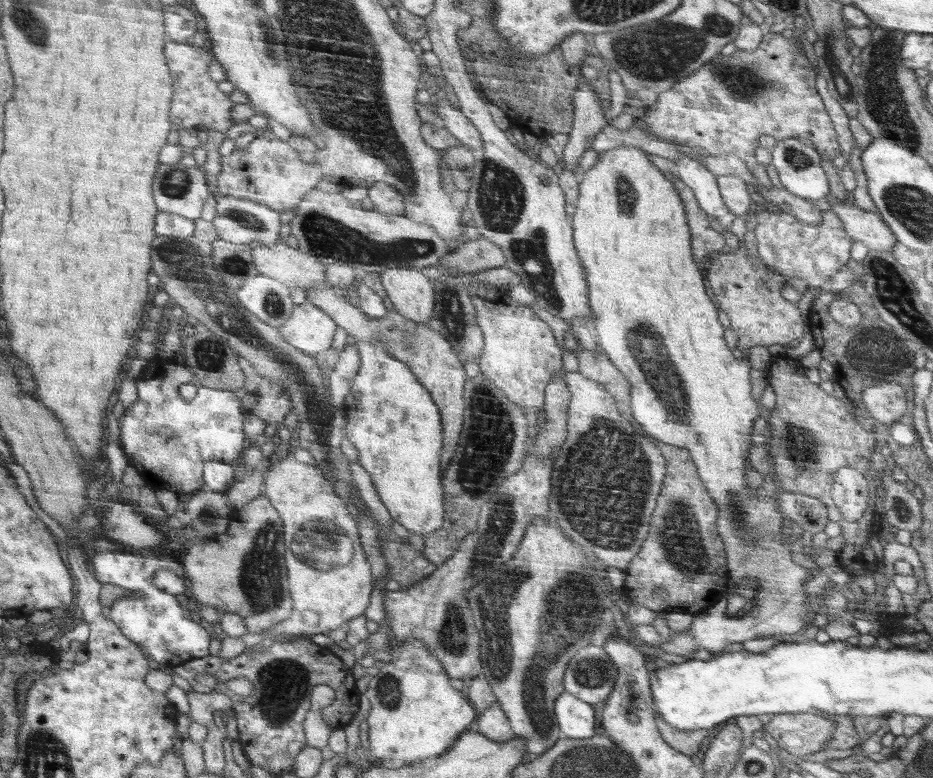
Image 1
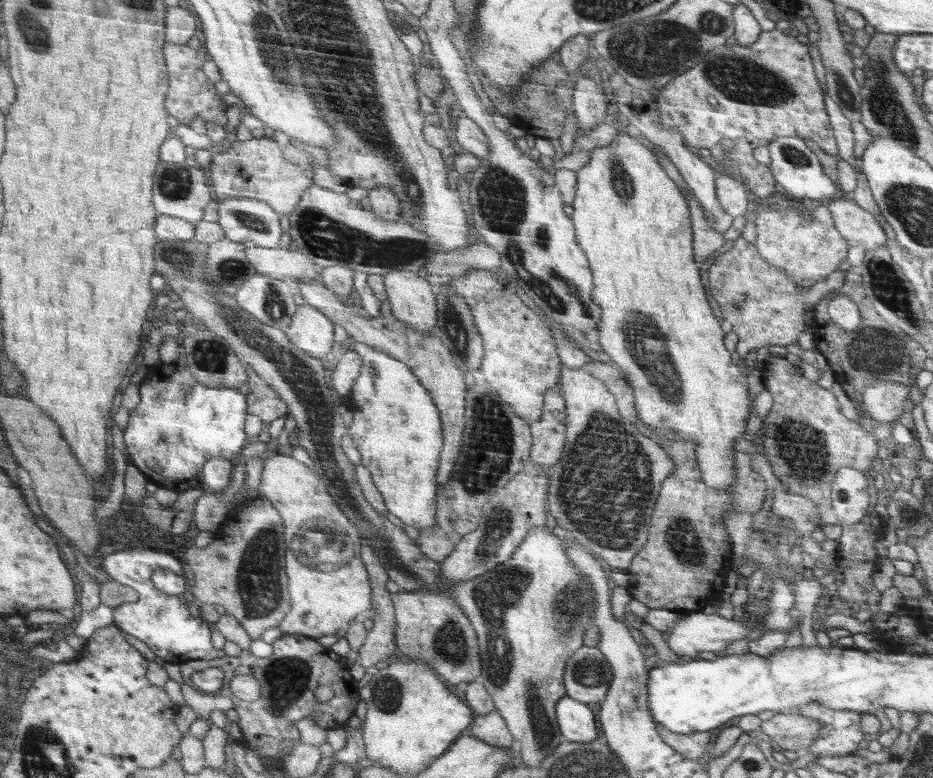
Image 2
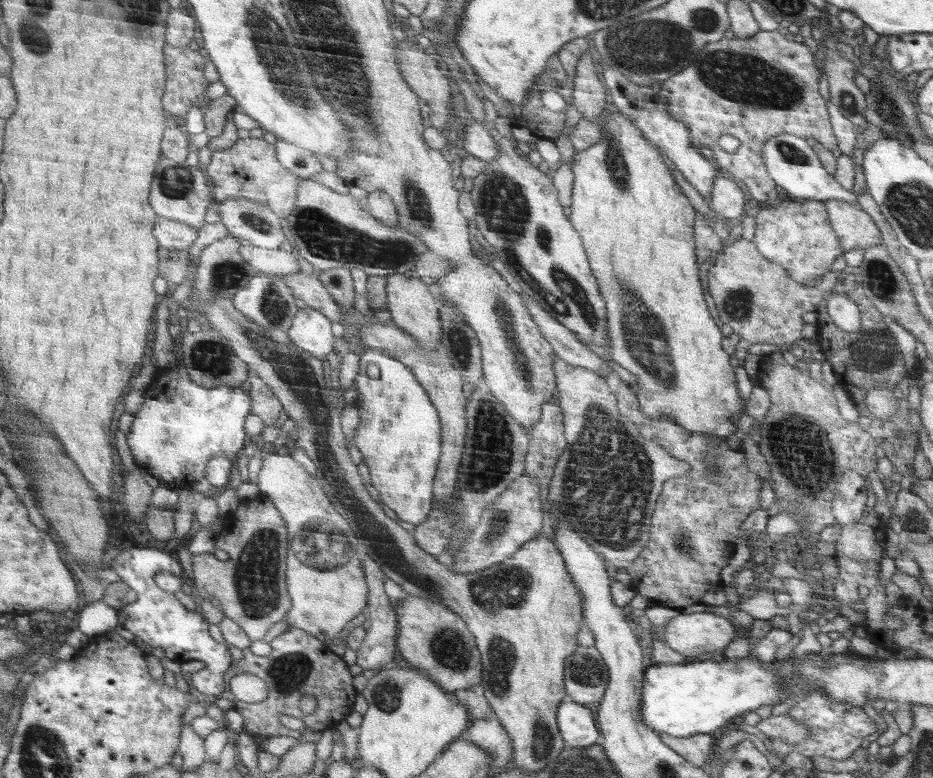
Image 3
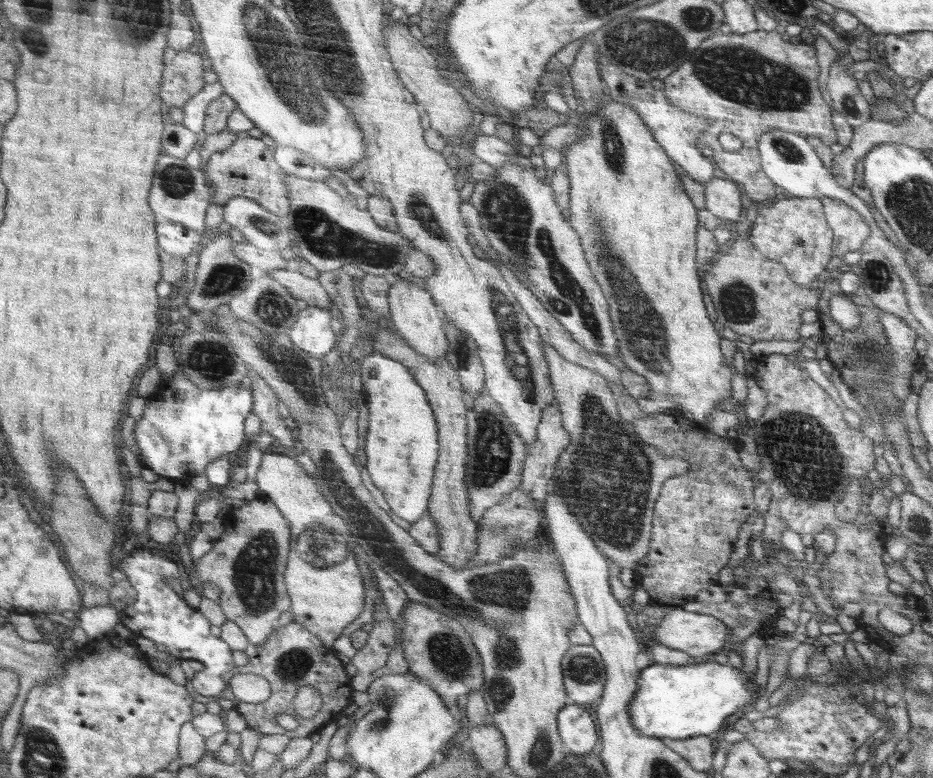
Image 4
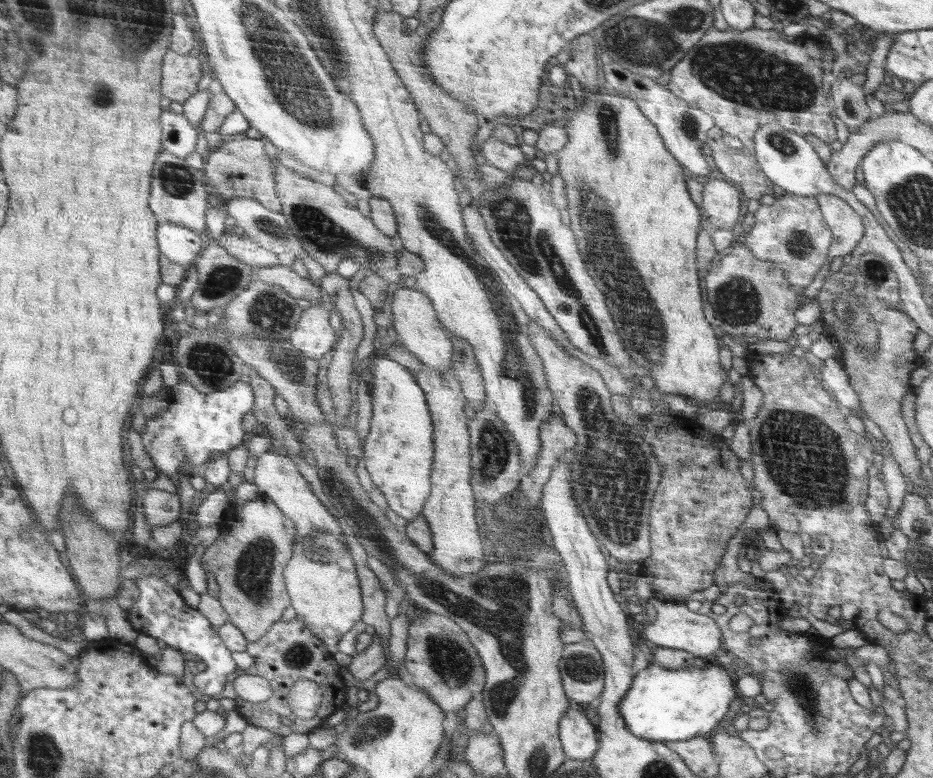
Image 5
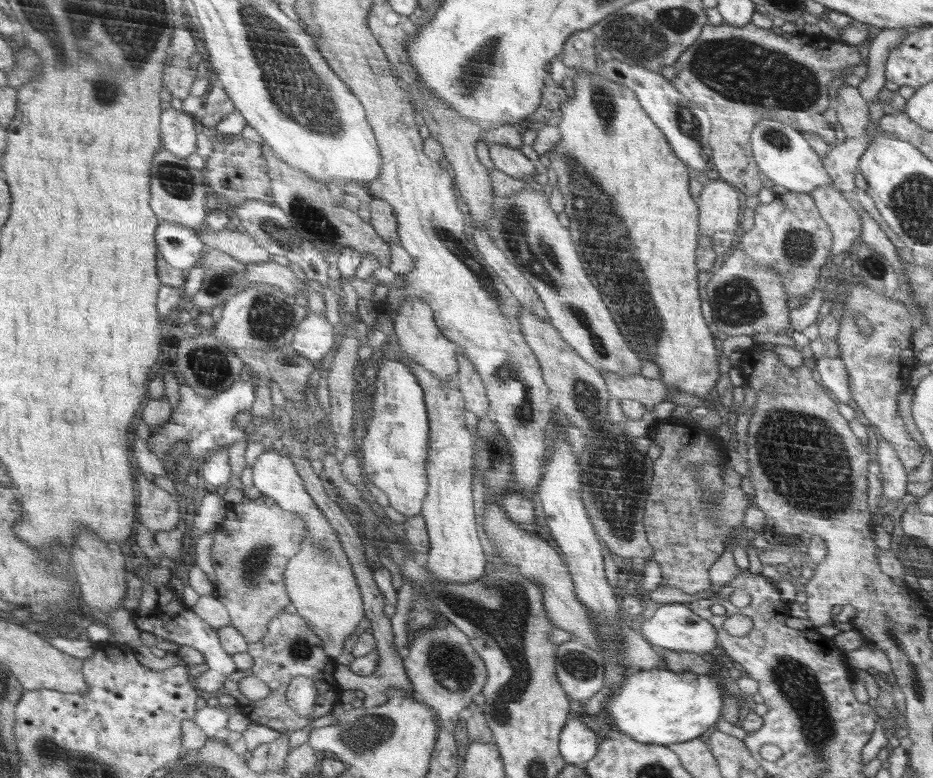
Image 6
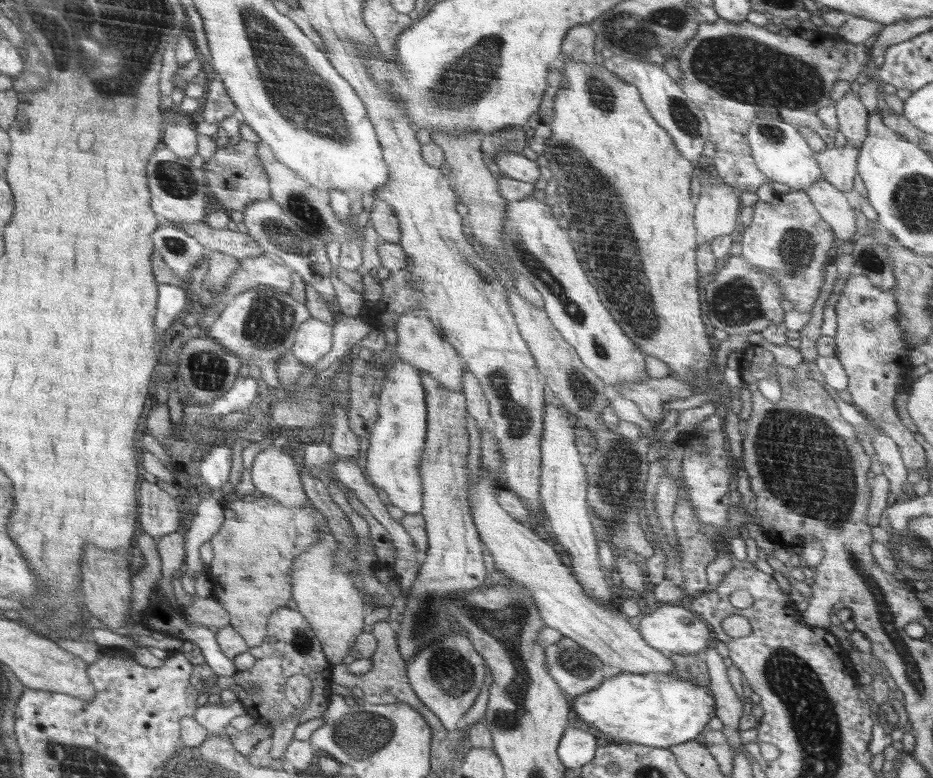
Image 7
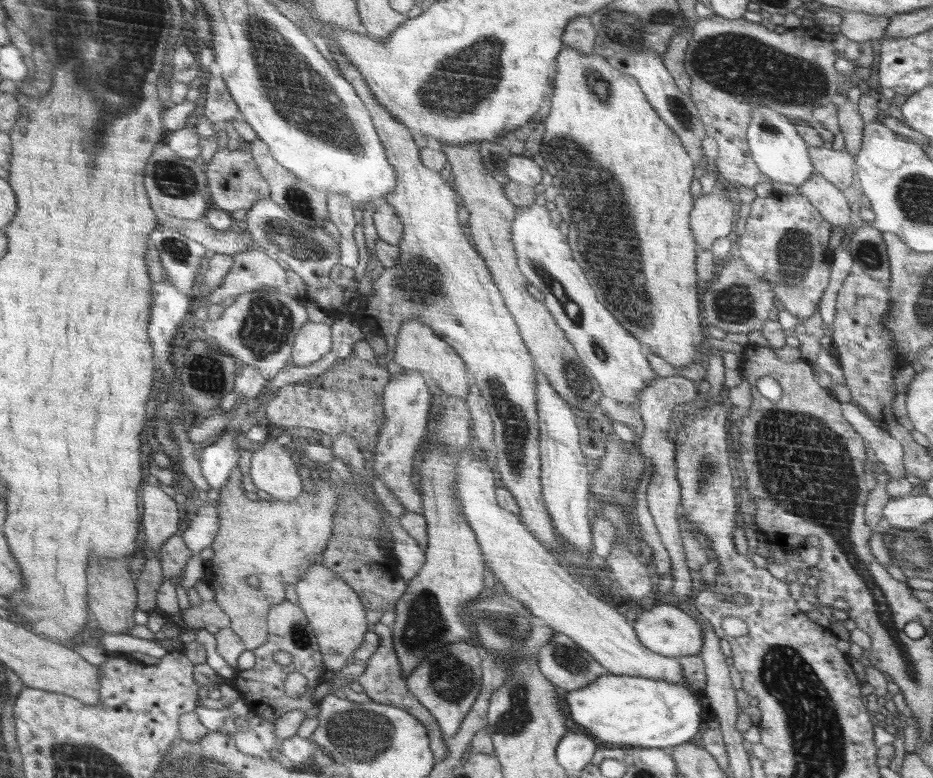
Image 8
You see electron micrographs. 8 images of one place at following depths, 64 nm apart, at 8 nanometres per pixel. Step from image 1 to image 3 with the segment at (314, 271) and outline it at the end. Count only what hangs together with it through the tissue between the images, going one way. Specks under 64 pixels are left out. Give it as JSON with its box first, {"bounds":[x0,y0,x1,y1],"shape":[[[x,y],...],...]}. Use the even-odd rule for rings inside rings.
{"bounds":[240,243,300,278],"shape":[[[243,243],[240,247],[240,254],[253,269],[264,272],[264,274],[272,274],[282,278],[283,274],[300,272],[300,265],[294,257],[294,251],[289,253],[282,251],[281,248],[263,249]]]}

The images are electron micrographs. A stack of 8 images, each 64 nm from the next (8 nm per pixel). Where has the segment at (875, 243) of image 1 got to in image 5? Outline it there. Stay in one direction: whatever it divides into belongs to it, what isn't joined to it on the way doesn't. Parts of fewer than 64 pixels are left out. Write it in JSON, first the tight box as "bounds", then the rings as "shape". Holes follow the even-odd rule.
{"bounds":[816,193,865,261],"shape":[[[822,193],[816,198],[818,198],[827,225],[835,231],[830,258],[837,261],[838,258],[850,254],[856,248],[865,233],[865,228],[861,216],[841,198]]]}

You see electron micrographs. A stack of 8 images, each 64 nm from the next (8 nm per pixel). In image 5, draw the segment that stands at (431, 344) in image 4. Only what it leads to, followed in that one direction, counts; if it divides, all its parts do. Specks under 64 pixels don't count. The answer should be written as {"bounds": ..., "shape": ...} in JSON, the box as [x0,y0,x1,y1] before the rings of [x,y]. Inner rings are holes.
{"bounds":[392,287,452,371],"shape":[[[402,287],[392,294],[392,318],[394,319],[392,334],[398,344],[412,352],[424,366],[437,371],[452,369],[452,341],[442,332],[438,322],[438,314],[428,295],[411,287]]]}

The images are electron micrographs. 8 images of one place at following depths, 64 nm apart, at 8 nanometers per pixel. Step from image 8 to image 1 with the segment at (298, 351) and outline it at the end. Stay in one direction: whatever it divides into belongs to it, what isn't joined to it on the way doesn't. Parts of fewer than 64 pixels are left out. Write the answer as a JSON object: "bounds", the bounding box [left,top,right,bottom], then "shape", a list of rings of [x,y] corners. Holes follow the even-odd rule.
{"bounds":[279,301,336,357],"shape":[[[305,301],[295,305],[287,324],[279,329],[286,343],[312,357],[328,351],[332,336],[336,332],[336,322],[313,302]]]}

